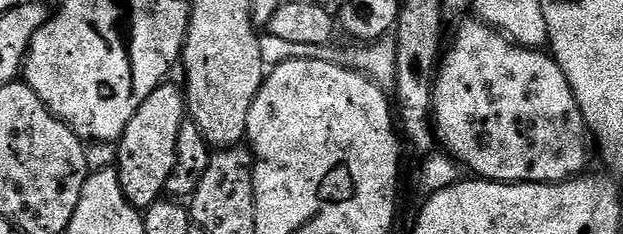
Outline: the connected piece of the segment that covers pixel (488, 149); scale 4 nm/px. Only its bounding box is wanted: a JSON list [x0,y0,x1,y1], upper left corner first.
[432,19,594,185]

